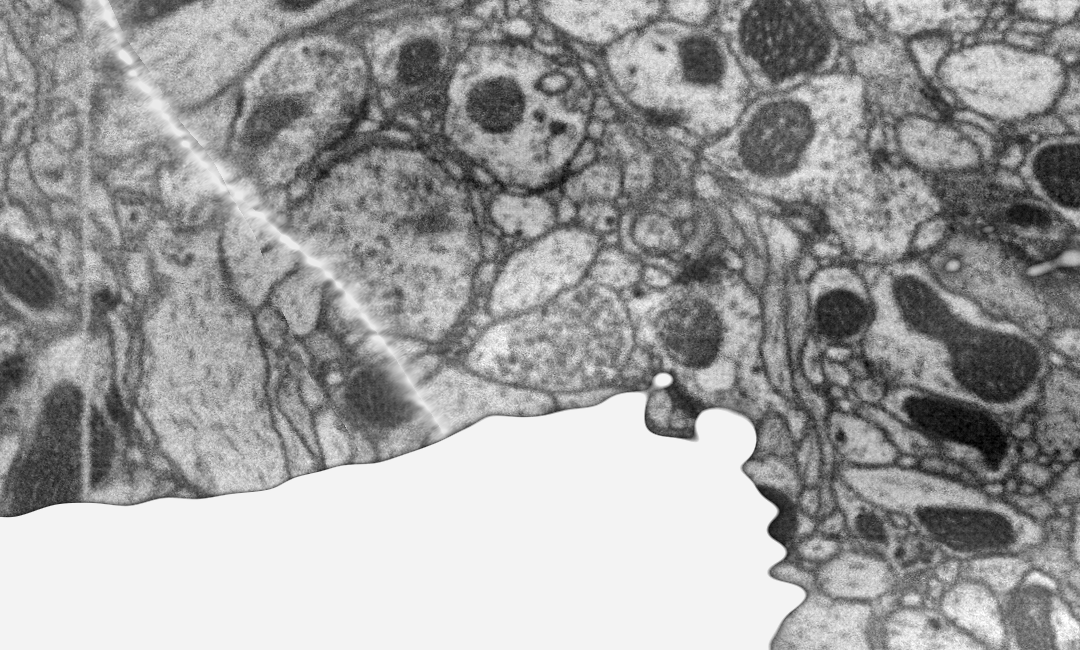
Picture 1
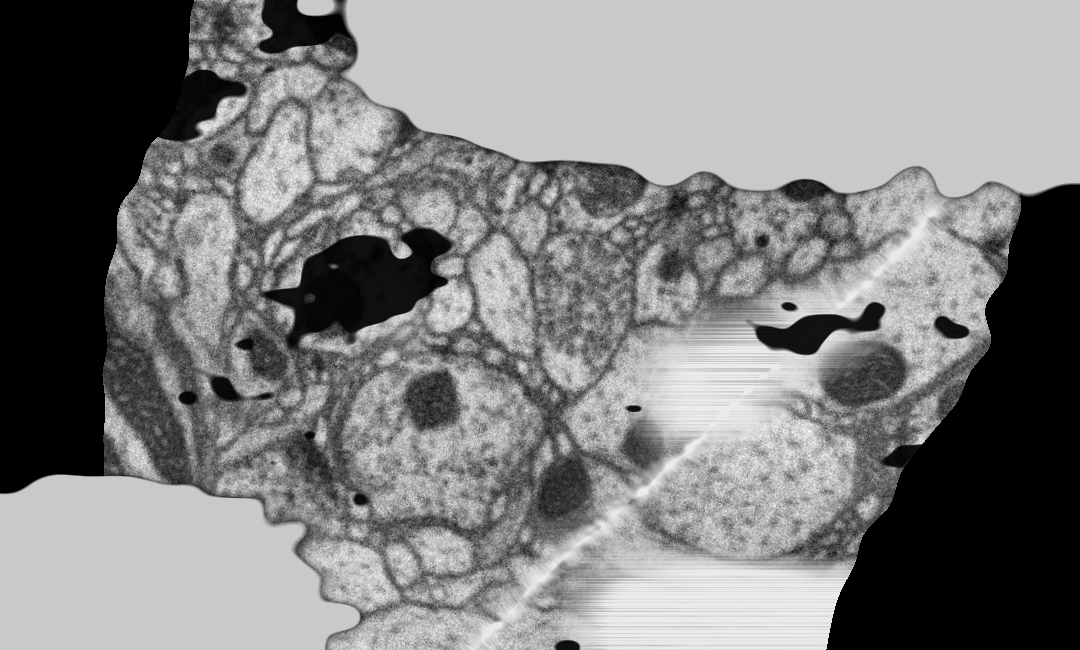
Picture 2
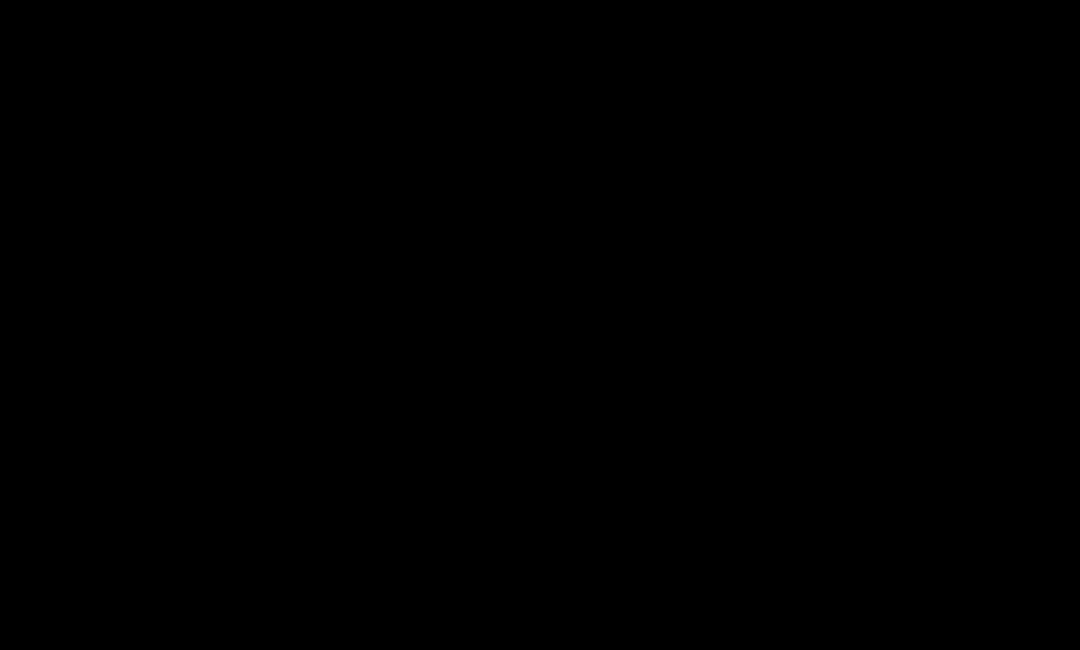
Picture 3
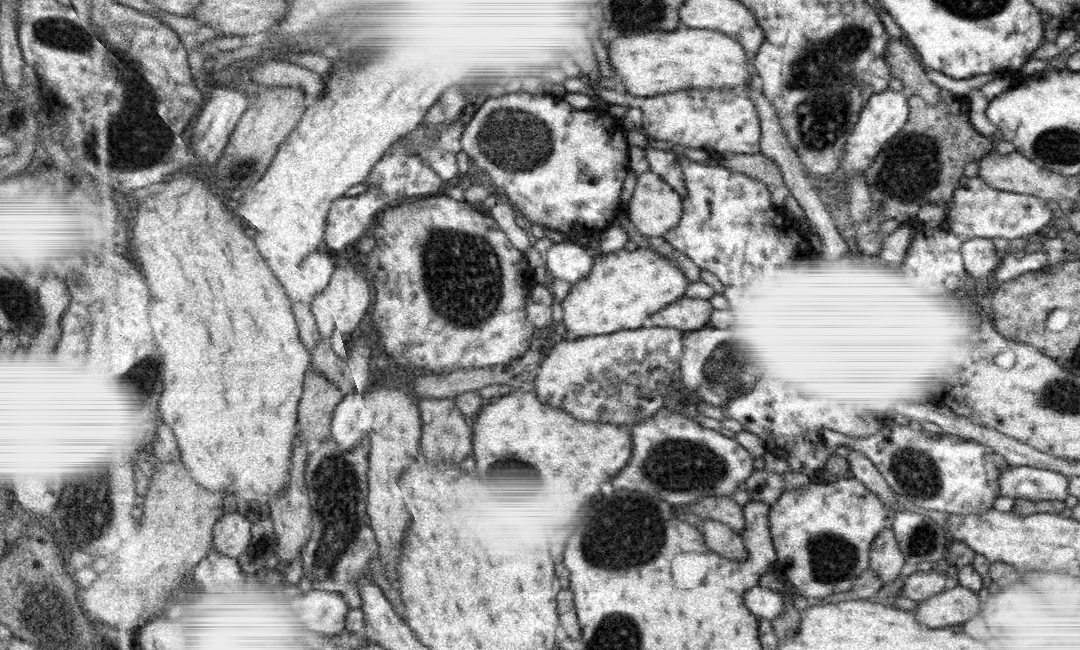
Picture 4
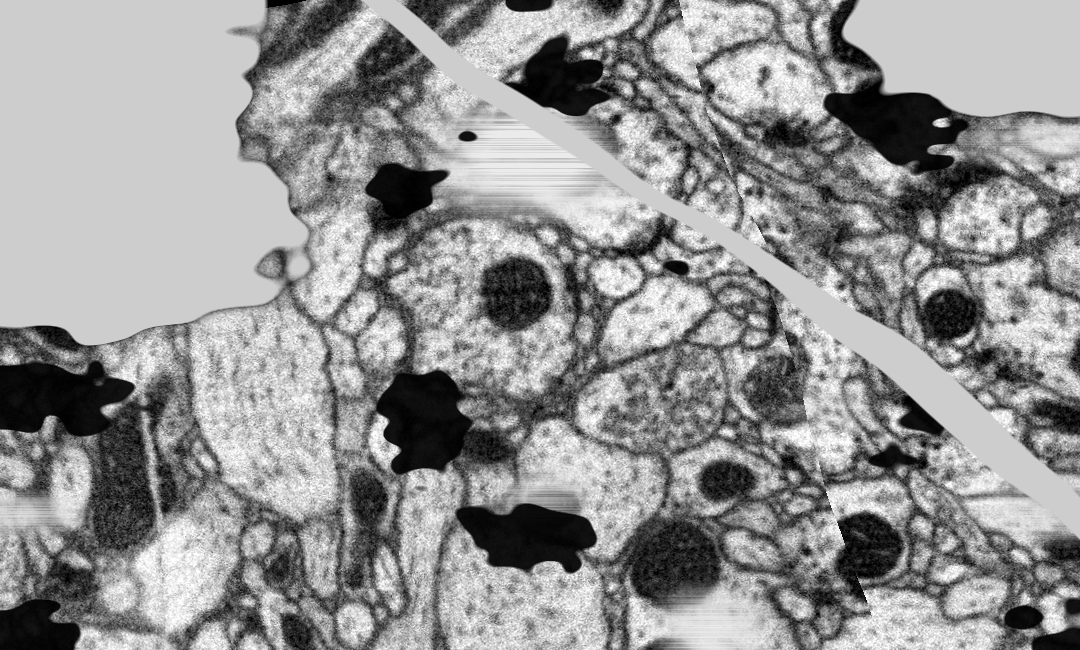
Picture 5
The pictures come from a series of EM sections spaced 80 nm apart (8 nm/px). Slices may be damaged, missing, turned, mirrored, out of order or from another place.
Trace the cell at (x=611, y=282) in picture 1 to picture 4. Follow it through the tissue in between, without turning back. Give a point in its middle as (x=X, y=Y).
(x=689, y=314)

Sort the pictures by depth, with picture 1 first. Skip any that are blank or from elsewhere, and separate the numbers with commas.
1, 2, 5, 4

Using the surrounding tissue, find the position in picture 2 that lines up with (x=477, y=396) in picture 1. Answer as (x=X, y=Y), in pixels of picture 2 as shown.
(x=611, y=403)

